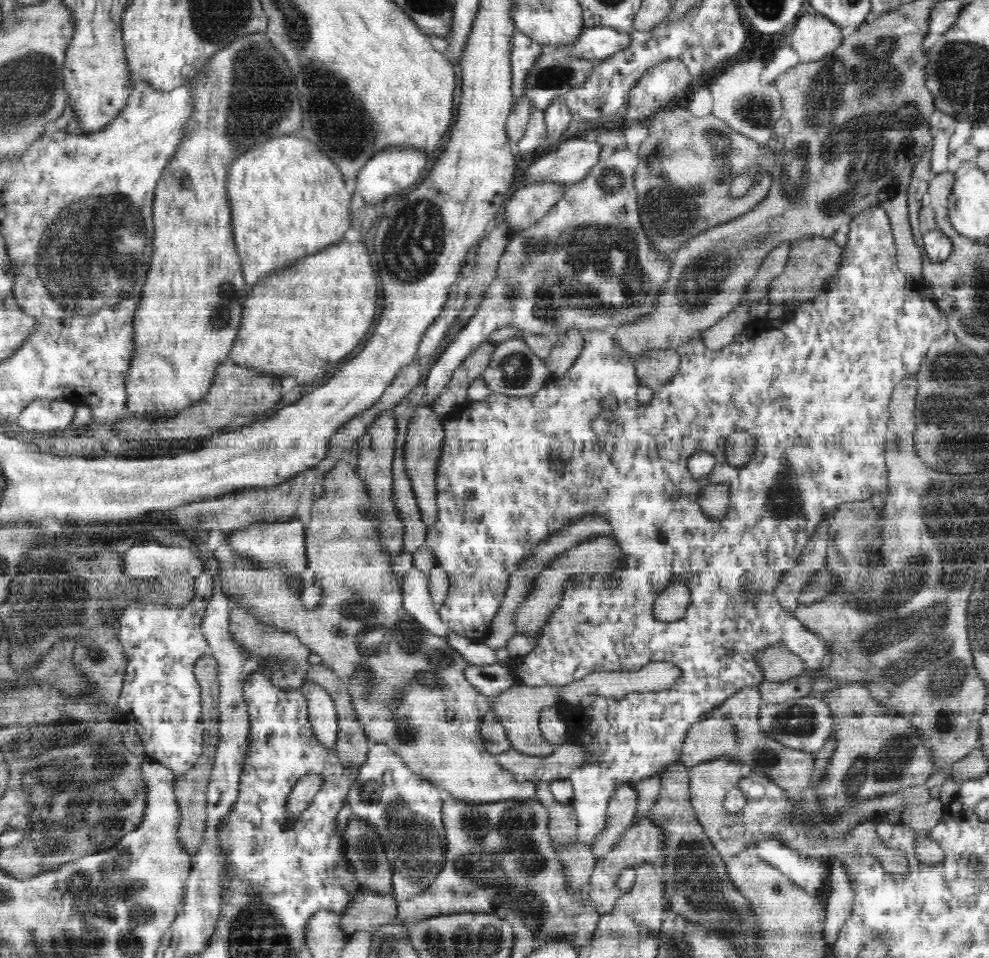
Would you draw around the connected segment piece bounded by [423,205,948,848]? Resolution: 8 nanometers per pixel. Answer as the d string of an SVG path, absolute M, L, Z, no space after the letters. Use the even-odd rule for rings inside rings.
M877 205L870 206L870 208L867 208L866 210L863 210L859 215L856 215L855 218L851 220L851 223L848 225L848 227L849 227L849 231L847 236L847 243L842 247L840 266L838 267L836 274L833 277L829 278L829 281L827 282L827 289L824 289L822 292L820 292L820 294L817 294L812 300L808 302L803 302L802 306L800 306L798 309L793 311L792 314L785 315L784 319L780 319L780 320L773 320L768 318L763 319L760 323L756 324L757 327L759 327L758 328L759 332L756 331L756 329L754 328L753 330L750 329L750 327L747 327L746 324L746 326L744 326L744 330L742 330L742 332L740 332L738 336L734 336L734 340L732 340L732 344L728 344L728 346L722 348L721 350L710 351L706 349L706 345L703 343L701 337L701 334L704 332L704 330L702 330L702 332L700 333L697 333L696 336L692 336L692 338L688 340L688 344L682 344L678 349L676 349L676 352L681 357L679 370L676 376L674 376L674 378L672 378L672 380L670 380L670 382L668 382L660 391L654 392L652 395L652 399L648 400L648 404L641 404L640 400L637 399L636 391L638 387L638 380L636 379L636 368L635 368L634 360L632 359L632 357L628 356L628 353L624 353L624 349L620 348L619 344L616 344L616 341L614 340L613 337L616 328L610 327L606 330L590 328L583 331L583 339L585 340L583 350L579 354L576 363L572 366L572 368L570 368L570 370L568 370L568 372L566 372L566 374L564 374L564 377L562 379L548 378L546 384L542 386L541 390L536 393L533 393L532 396L514 397L514 396L506 396L505 394L502 394L500 392L491 391L490 396L488 396L488 400L477 401L474 403L467 403L467 405L462 409L460 409L459 411L456 411L452 414L444 415L441 418L441 424L444 431L444 440L443 443L441 444L442 450L436 467L436 478L435 478L436 491L438 491L437 494L438 512L437 512L436 522L432 526L428 527L427 537L425 538L423 546L427 546L435 554L437 560L437 566L442 568L442 570L448 573L449 591L446 600L444 600L444 602L437 609L437 613L439 614L441 620L448 624L448 627L450 627L450 631L457 633L458 635L465 636L466 638L469 639L474 640L474 638L478 638L484 640L484 638L489 634L489 630L491 628L491 622L494 620L496 613L499 611L500 605L503 603L507 591L507 582L510 579L511 574L517 570L520 562L522 562L524 558L530 558L530 556L534 554L534 546L536 546L536 544L540 544L544 542L550 536L550 534L554 534L556 530L560 530L560 528L566 528L566 526L570 526L570 524L576 523L576 520L580 520L580 518L586 518L586 516L588 515L600 516L602 518L606 518L606 520L610 522L610 524L612 524L611 535L614 537L614 540L616 540L619 549L621 550L621 562L623 562L621 569L613 573L608 573L607 575L604 573L592 573L592 574L588 574L588 576L576 575L574 576L574 578L570 578L569 583L566 585L566 588L564 588L563 597L562 600L558 603L557 609L554 612L552 612L552 614L547 618L547 623L546 626L544 626L544 632L541 634L539 638L538 646L534 648L532 652L528 652L528 654L524 656L516 655L512 658L512 663L511 666L509 667L512 670L512 674L518 680L518 683L528 685L531 687L546 687L546 686L566 687L567 684L579 681L581 678L584 678L585 676L592 674L592 672L634 672L640 670L642 666L646 666L647 664L658 662L658 661L668 661L671 662L672 664L676 664L676 666L680 668L680 672L682 672L682 676L680 676L680 678L678 678L678 680L674 682L674 686L672 686L670 690L662 690L662 692L634 692L618 698L600 696L598 694L590 694L584 696L582 700L576 701L576 704L572 704L567 700L560 700L558 704L555 704L554 702L554 706L552 707L556 707L556 709L558 709L558 711L562 713L562 717L564 717L564 724L567 725L568 742L576 743L577 745L580 745L580 747L584 749L584 764L582 764L580 768L574 768L572 774L570 774L569 776L570 781L572 781L572 788L573 788L573 796L571 798L570 804L572 805L572 808L576 813L577 832L578 832L579 842L590 848L592 848L592 845L596 841L598 834L600 834L601 831L605 830L606 808L609 804L609 800L611 796L614 795L614 792L616 792L616 790L618 790L620 786L635 788L635 784L639 780L642 780L643 778L648 778L650 776L656 776L656 774L658 774L658 772L660 772L662 768L668 767L672 763L680 762L684 740L686 738L687 732L690 730L690 727L695 722L698 722L708 717L711 714L711 712L714 711L716 707L720 706L730 695L735 695L736 692L742 690L742 688L744 687L758 688L760 685L763 684L764 681L766 681L765 678L763 677L763 673L760 672L759 664L757 664L757 662L755 661L755 656L756 654L758 654L758 652L767 650L768 647L774 647L776 643L784 643L784 646L788 647L788 651L792 651L792 653L799 656L799 658L805 663L807 669L810 669L812 671L817 671L828 666L828 664L830 663L831 657L829 656L827 644L825 644L825 642L817 634L815 634L815 632L812 632L810 628L807 628L806 625L802 624L795 617L794 613L782 607L782 605L777 601L776 595L773 594L773 589L776 588L777 584L781 580L781 575L785 573L787 570L794 568L796 566L796 563L799 562L799 556L803 554L804 546L808 544L808 540L810 540L810 536L814 534L815 528L818 527L820 523L824 522L824 520L830 519L832 513L836 510L836 508L850 501L861 501L862 499L870 499L871 496L875 495L876 493L886 494L888 488L888 481L887 481L887 464L885 460L885 452L886 452L885 446L887 445L885 436L887 432L886 430L887 430L888 416L889 416L888 402L890 402L890 396L892 396L892 388L894 388L894 386L896 386L896 384L898 384L898 382L900 382L902 378L906 378L906 376L910 376L910 374L916 374L916 372L918 372L918 368L920 368L920 364L922 364L922 360L925 360L924 356L926 356L926 352L928 352L928 348L932 346L932 342L934 342L934 340L938 340L940 336L944 336L944 332L948 330L948 320L946 320L946 316L942 314L942 310L940 310L940 307L935 305L935 302L933 301L932 298L922 297L918 293L920 289L929 287L928 282L923 280L923 278L921 278L918 281L916 280L911 281L900 270L900 267L897 266L897 250L895 247L893 230L891 229L891 222L889 221L887 212L883 208L880 208ZM606 396L612 396L612 398L614 398L614 400L618 402L618 408L616 408L616 410L612 410L612 411L605 410L600 405L600 402L602 402L602 399L606 398ZM736 431L748 431L755 438L755 451L753 457L742 468L734 468L730 463L728 463L727 458L725 456L725 442L727 440L727 436L731 432L736 432ZM696 453L710 453L715 458L715 466L712 469L712 472L706 475L705 477L702 477L701 479L696 479L695 477L690 476L687 469L688 459L690 459L691 456L695 455ZM710 484L712 485L724 484L729 488L728 512L726 512L725 515L720 518L720 520L716 520L715 517L708 516L707 513L705 513L702 510L702 508L699 507L699 496L702 494L703 488L708 487ZM673 581L684 583L689 588L691 599L687 611L685 612L685 616L682 617L681 619L672 622L656 620L653 612L653 602L655 601L655 598L669 585L669 583ZM748 588L753 589L754 590L753 593L756 593L757 597L755 599L748 598L746 600L740 599L738 601L738 598L743 597L744 592L750 592L750 589Z

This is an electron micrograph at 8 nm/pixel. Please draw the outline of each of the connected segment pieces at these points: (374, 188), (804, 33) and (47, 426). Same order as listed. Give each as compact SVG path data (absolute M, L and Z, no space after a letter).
M406 144L389 145L388 147L374 155L372 160L368 160L368 164L362 166L357 176L354 192L362 196L365 204L383 202L389 205L395 198L411 188L412 184L416 184L416 180L424 172L424 166L426 166L426 156L422 154L424 150L414 149L413 146Z
M807 13L789 32L792 32L790 48L798 53L802 64L826 58L846 36L845 31L827 17Z
M33 400L17 418L24 430L71 432L71 429L93 424L91 408L66 400Z

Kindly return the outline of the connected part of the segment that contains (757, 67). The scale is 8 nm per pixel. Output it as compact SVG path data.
M760 60L740 62L712 80L710 90L714 93L714 116L723 120L736 132L755 140L759 144L772 143L775 139L774 124L783 117L783 103L779 89L772 84L760 84L762 72Z

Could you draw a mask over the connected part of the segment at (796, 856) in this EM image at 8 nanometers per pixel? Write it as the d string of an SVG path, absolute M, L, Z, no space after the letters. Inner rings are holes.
M778 837L758 841L755 850L763 862L783 872L808 895L826 897L830 894L831 866L824 858L804 857L804 854L788 849L788 845L784 845Z

